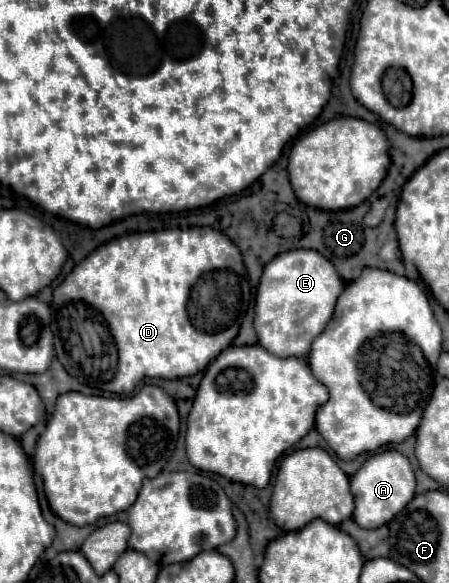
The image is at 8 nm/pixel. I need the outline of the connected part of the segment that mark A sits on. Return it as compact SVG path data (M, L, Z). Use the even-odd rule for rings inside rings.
M382 451L382 453L372 455L358 469L358 473L350 479L350 489L356 503L354 521L364 529L376 529L376 527L386 525L396 513L400 513L400 509L404 509L404 505L408 505L408 501L412 501L416 479L414 479L414 471L408 459L402 453Z

